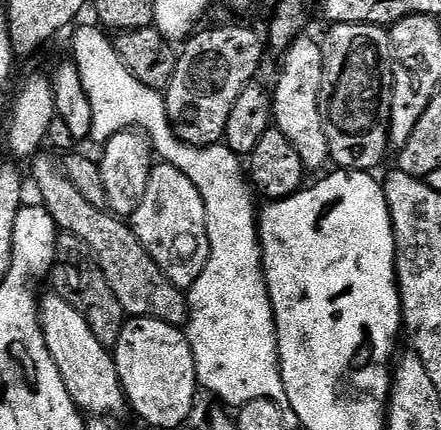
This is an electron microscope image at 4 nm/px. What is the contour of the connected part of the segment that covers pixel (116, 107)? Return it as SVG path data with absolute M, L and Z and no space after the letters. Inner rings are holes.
M85 28L78 34L75 57L93 111L92 139L106 142L126 130L143 130L156 155L187 174L194 188L201 191L205 203L205 215L209 218L209 261L204 274L187 292L190 306L187 335L195 358L198 385L204 391L206 388L214 392L223 403L234 406L249 404L252 400L284 401L277 320L273 316L269 283L265 280L259 208L253 205L254 193L242 157L224 142L207 148L183 144L173 133L173 125L165 113L164 95L143 86L119 58L114 41L110 37L108 40L106 33L97 28Z

